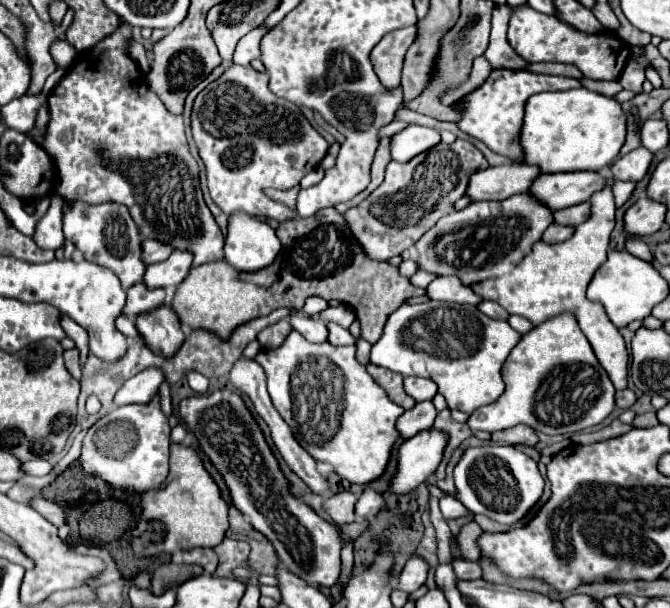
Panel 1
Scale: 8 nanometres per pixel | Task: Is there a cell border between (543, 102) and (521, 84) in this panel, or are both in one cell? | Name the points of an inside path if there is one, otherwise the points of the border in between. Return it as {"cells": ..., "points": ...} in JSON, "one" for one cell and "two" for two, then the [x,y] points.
{"cells":"two","points":[[524,162],[524,151],[520,144],[520,132],[523,128],[527,101],[537,93],[566,91],[582,86]]}

